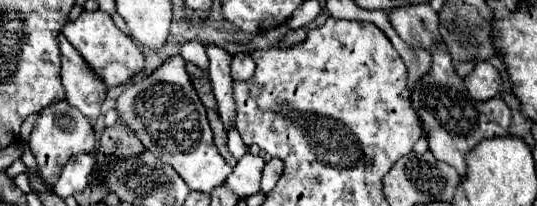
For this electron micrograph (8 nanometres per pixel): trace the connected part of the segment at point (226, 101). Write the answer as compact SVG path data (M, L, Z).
M205 44L205 50L207 50L207 56L211 60L209 78L211 78L211 84L213 84L213 94L219 102L219 116L221 116L225 128L229 128L235 122L233 78L231 78L231 72L229 72L231 56L223 48L219 48L217 44Z

